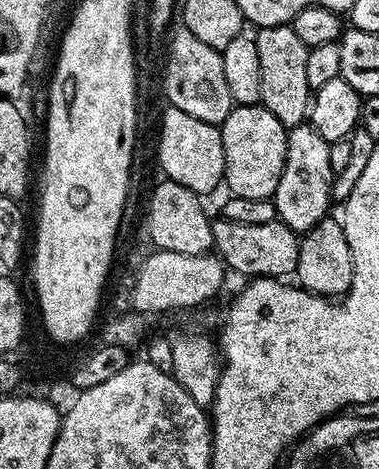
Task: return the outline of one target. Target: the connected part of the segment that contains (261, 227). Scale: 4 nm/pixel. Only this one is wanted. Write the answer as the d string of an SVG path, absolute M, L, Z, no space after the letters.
M229 220L221 221L221 226L217 225L214 230L214 246L218 251L219 257L222 259L222 262L229 271L237 270L240 274L248 274L252 278L275 278L277 280L283 279L285 276L283 274L291 275L295 271L298 260L300 259L300 238L298 237L297 231L292 230L284 222L279 220L275 222L262 222L262 223L240 223Z

